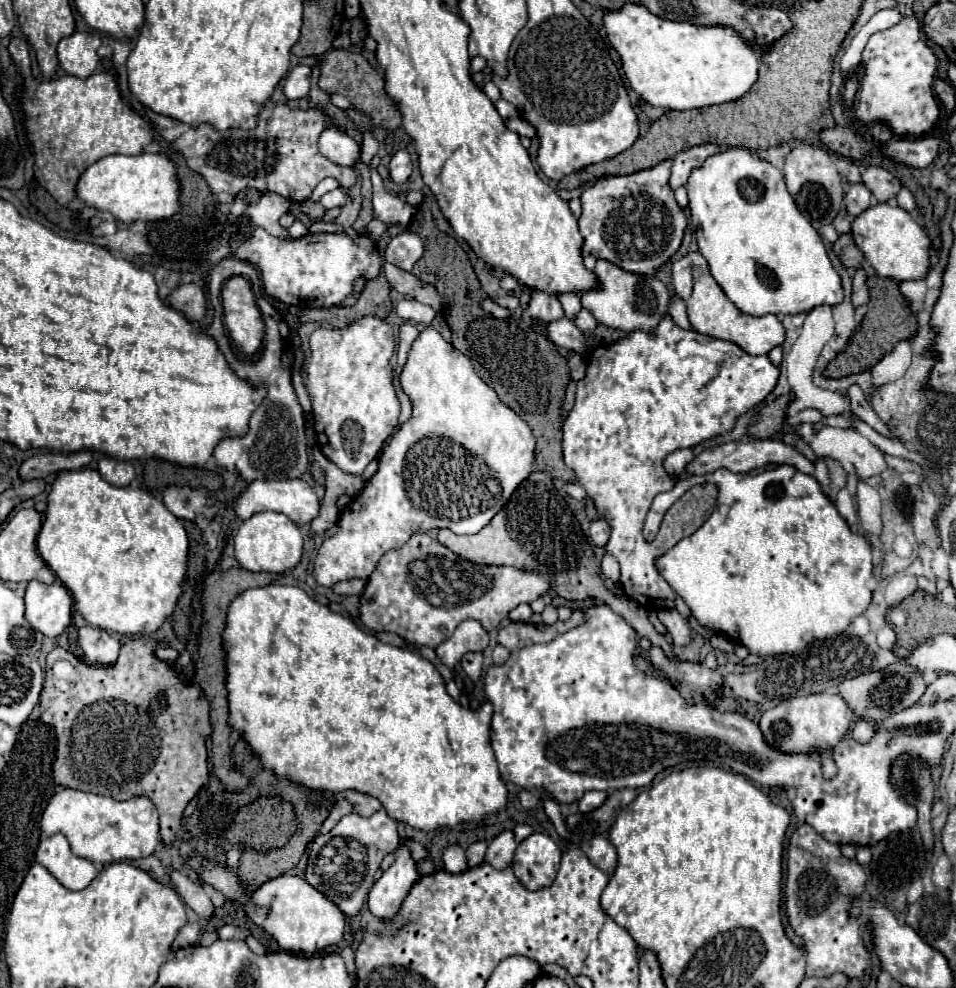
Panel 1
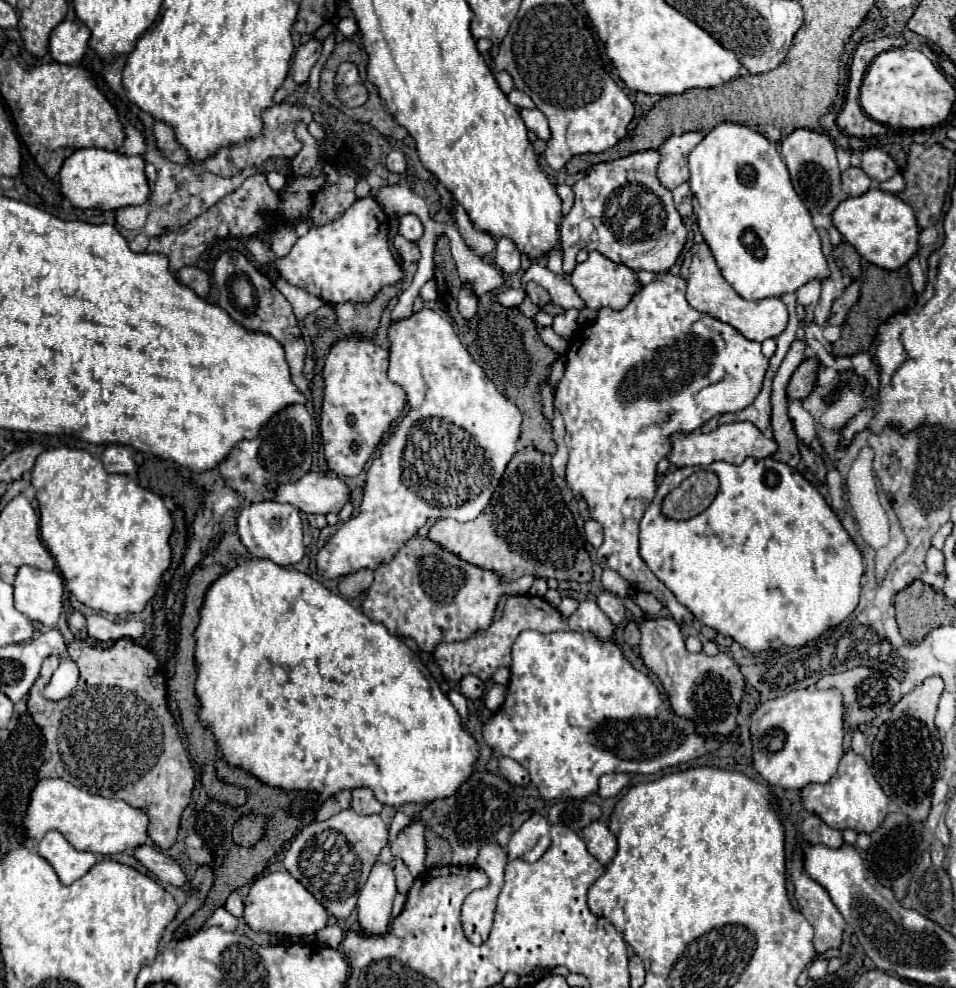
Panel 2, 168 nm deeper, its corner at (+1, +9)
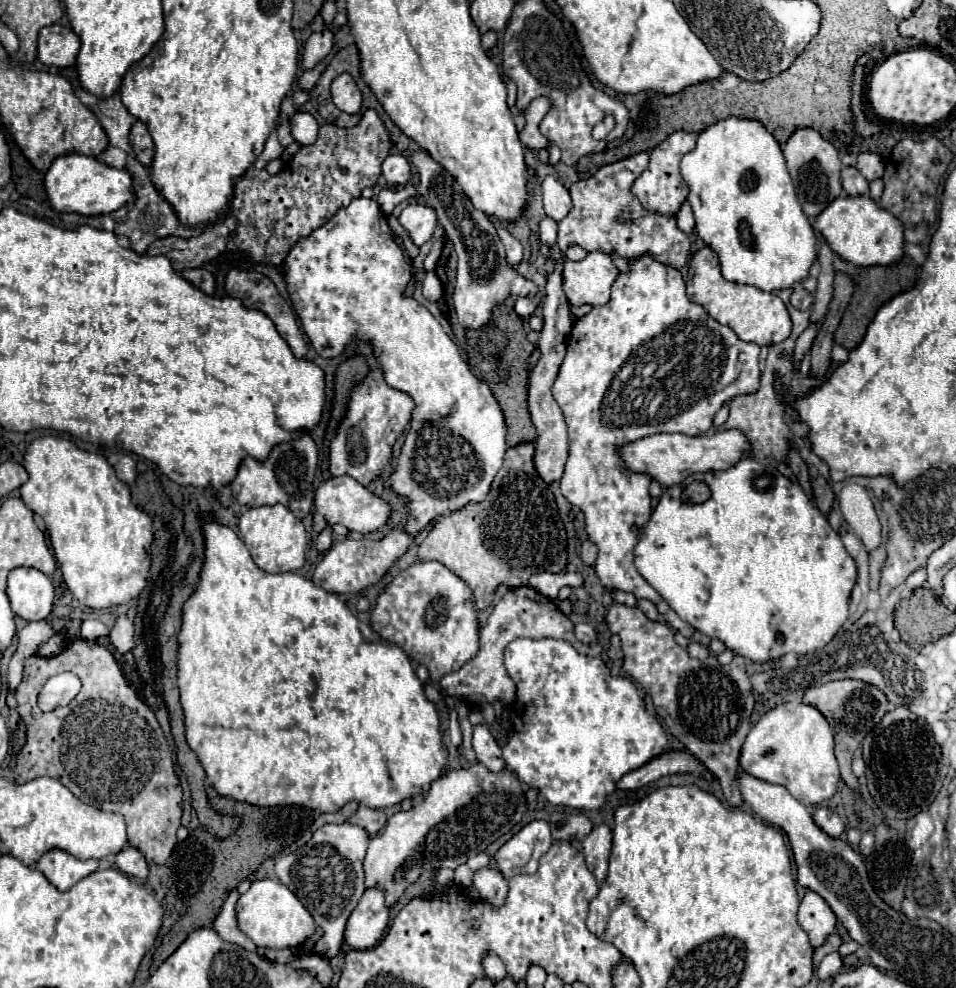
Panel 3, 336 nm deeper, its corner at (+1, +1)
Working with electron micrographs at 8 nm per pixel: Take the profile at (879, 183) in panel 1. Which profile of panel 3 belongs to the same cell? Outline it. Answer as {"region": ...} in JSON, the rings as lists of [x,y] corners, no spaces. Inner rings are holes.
{"region":[[[872,152],[860,154],[856,168],[864,174],[864,178],[866,178],[868,182],[878,180],[878,178],[884,176],[884,162],[882,162],[882,158],[880,158],[878,154],[872,154]]]}

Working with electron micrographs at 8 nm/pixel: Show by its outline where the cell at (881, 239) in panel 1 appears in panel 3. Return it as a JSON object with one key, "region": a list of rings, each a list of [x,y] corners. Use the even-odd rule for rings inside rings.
{"region":[[[868,194],[838,196],[816,220],[814,228],[828,240],[830,248],[856,266],[894,266],[904,256],[904,224],[882,210]]]}

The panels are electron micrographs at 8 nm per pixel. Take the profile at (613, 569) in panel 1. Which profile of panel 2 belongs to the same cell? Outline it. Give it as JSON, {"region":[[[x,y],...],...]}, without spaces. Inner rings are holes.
{"region":[[[604,570],[604,572],[602,572],[602,586],[604,586],[608,592],[616,594],[618,598],[630,596],[630,592],[632,592],[630,584],[628,584],[618,572],[614,572],[614,570]]]}

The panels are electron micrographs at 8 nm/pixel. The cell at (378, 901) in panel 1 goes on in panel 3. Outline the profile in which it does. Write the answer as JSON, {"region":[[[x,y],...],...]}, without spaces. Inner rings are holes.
{"region":[[[368,888],[348,918],[344,940],[350,948],[368,950],[380,942],[388,922],[390,906],[384,900],[384,892],[380,888]]]}

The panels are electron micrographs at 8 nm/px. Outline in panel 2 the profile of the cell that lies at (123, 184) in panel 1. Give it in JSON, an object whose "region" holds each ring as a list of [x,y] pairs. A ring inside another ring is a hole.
{"region":[[[80,148],[68,156],[60,168],[60,192],[76,208],[98,208],[98,210],[118,210],[124,206],[146,204],[150,196],[150,186],[144,174],[142,156],[124,156],[120,152],[110,152],[102,148]]]}

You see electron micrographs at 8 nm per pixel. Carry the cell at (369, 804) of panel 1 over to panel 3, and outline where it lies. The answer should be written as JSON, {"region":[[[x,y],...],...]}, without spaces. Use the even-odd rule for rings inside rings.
{"region":[[[360,804],[356,814],[350,816],[350,822],[366,828],[370,836],[376,836],[384,828],[384,824],[386,824],[386,814],[382,810],[372,810],[372,808]]]}

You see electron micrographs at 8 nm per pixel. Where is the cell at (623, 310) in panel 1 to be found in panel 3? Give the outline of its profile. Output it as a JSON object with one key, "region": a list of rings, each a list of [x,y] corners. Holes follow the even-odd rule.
{"region":[[[590,252],[584,260],[564,264],[564,292],[572,306],[604,306],[610,302],[612,284],[620,270],[612,258],[602,252]]]}

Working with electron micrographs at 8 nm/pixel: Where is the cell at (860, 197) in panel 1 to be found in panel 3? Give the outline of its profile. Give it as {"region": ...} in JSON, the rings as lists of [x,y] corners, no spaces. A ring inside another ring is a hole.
{"region":[[[844,168],[842,170],[842,186],[848,196],[868,194],[868,180],[856,170],[856,168]]]}

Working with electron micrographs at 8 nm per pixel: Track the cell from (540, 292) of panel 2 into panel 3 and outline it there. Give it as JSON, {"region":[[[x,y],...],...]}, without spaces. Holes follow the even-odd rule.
{"region":[[[424,150],[414,152],[412,162],[420,172],[418,190],[436,210],[438,222],[444,226],[446,236],[454,242],[458,254],[458,278],[452,294],[458,322],[464,328],[480,328],[490,320],[494,306],[498,306],[502,298],[508,298],[510,294],[534,298],[538,294],[538,286],[510,268],[510,264],[506,262],[506,254],[502,250],[502,242],[500,238],[496,238],[498,234],[494,224],[488,220],[486,214],[474,210],[474,206],[462,194],[454,178],[450,178],[450,174],[446,174],[446,170],[442,170]]]}

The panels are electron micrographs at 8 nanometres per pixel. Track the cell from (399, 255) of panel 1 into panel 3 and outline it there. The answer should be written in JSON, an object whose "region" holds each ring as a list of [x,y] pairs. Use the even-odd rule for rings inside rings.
{"region":[[[410,204],[400,214],[400,224],[410,234],[412,242],[416,246],[422,246],[428,242],[436,230],[436,214],[432,208],[426,208],[422,204]]]}

